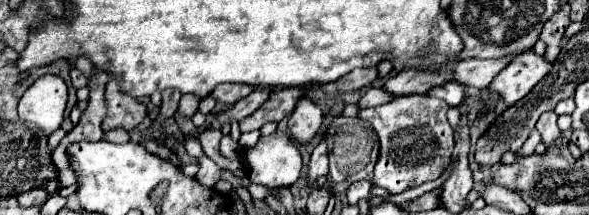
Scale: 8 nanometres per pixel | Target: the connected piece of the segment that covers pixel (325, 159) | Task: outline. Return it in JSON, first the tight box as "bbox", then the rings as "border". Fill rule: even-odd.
{"bbox":[309,133,329,181],"border":[[[325,133],[319,141],[319,145],[315,147],[313,155],[311,155],[311,163],[309,163],[309,181],[315,181],[319,177],[327,175],[327,165],[329,165],[329,155],[327,155],[327,145],[325,145]]]}

